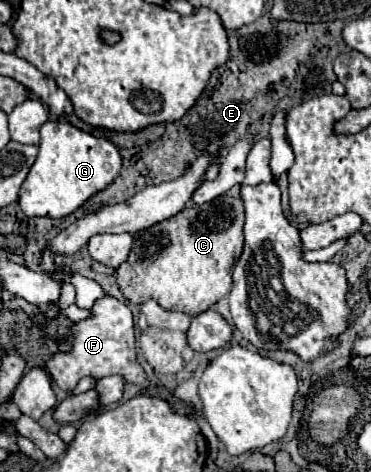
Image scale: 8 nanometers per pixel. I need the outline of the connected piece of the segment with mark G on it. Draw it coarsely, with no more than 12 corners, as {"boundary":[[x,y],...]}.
{"boundary":[[48,120],[18,204],[64,218],[110,186],[106,138]]}

